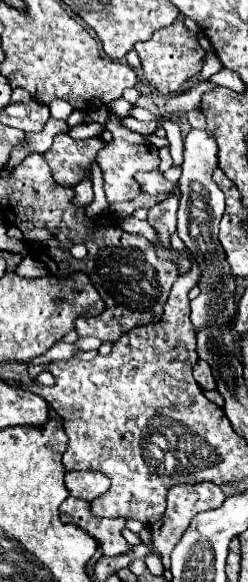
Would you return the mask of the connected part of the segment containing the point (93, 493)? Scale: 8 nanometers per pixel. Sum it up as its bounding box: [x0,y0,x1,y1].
[66,470,110,502]

